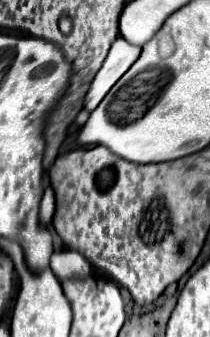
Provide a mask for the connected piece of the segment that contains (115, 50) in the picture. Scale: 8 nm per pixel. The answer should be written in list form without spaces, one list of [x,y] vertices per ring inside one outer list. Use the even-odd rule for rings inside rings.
[[[118,37],[112,47],[110,53],[106,57],[106,61],[102,63],[100,71],[96,73],[96,77],[90,83],[90,89],[84,97],[84,109],[86,111],[94,111],[98,107],[98,103],[104,99],[104,95],[112,89],[112,85],[122,77],[122,73],[132,67],[132,63],[140,57],[140,47],[130,45],[128,41],[124,41],[122,37]]]

